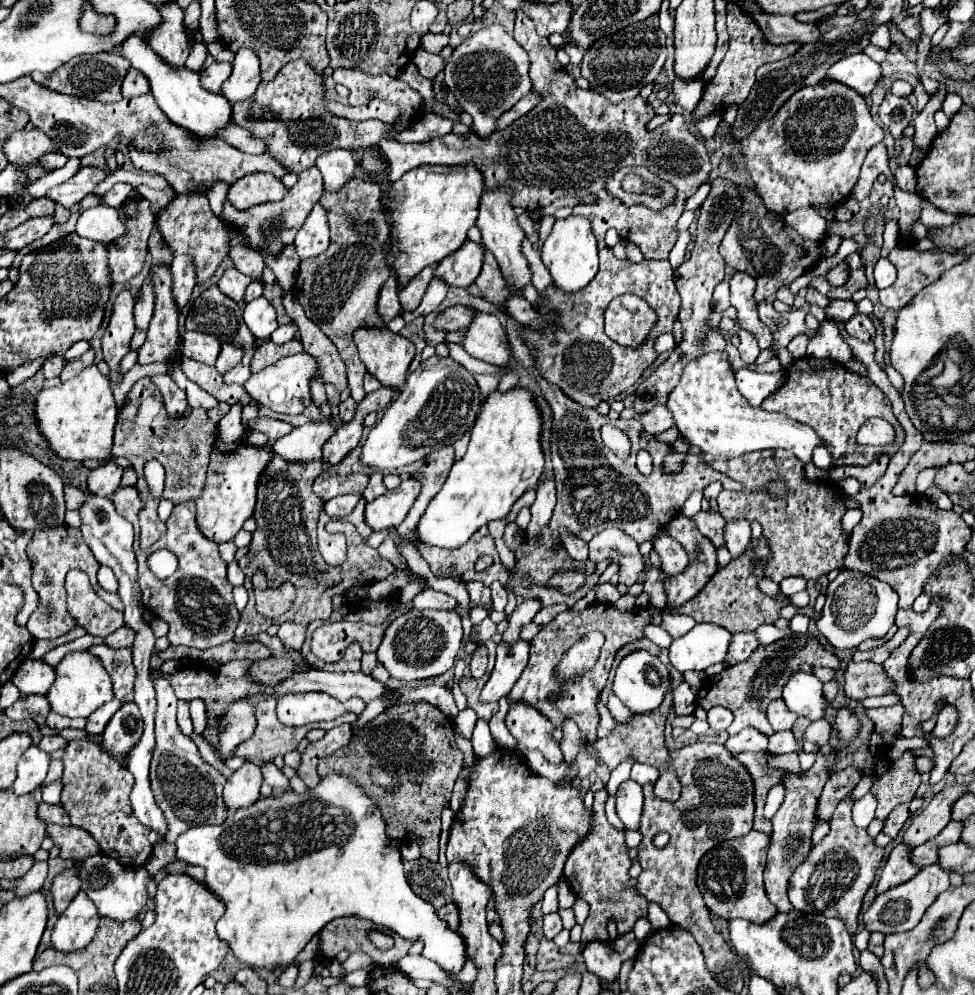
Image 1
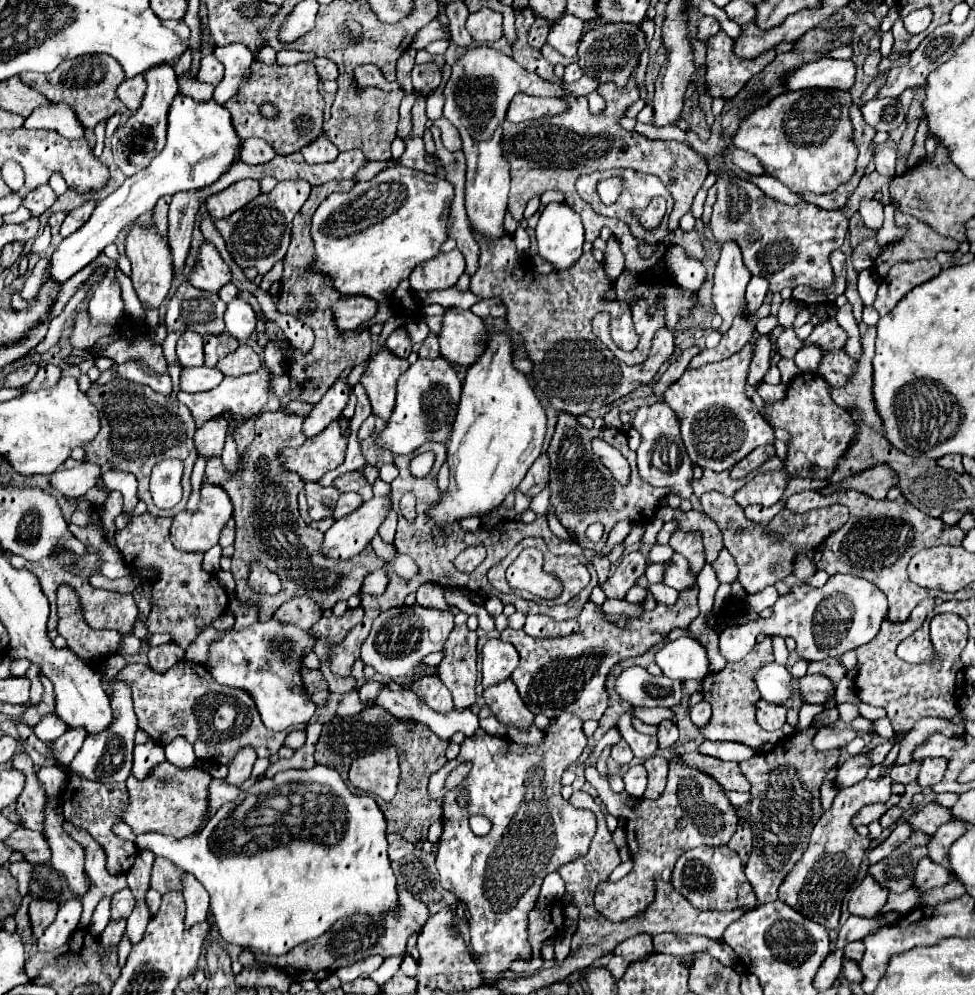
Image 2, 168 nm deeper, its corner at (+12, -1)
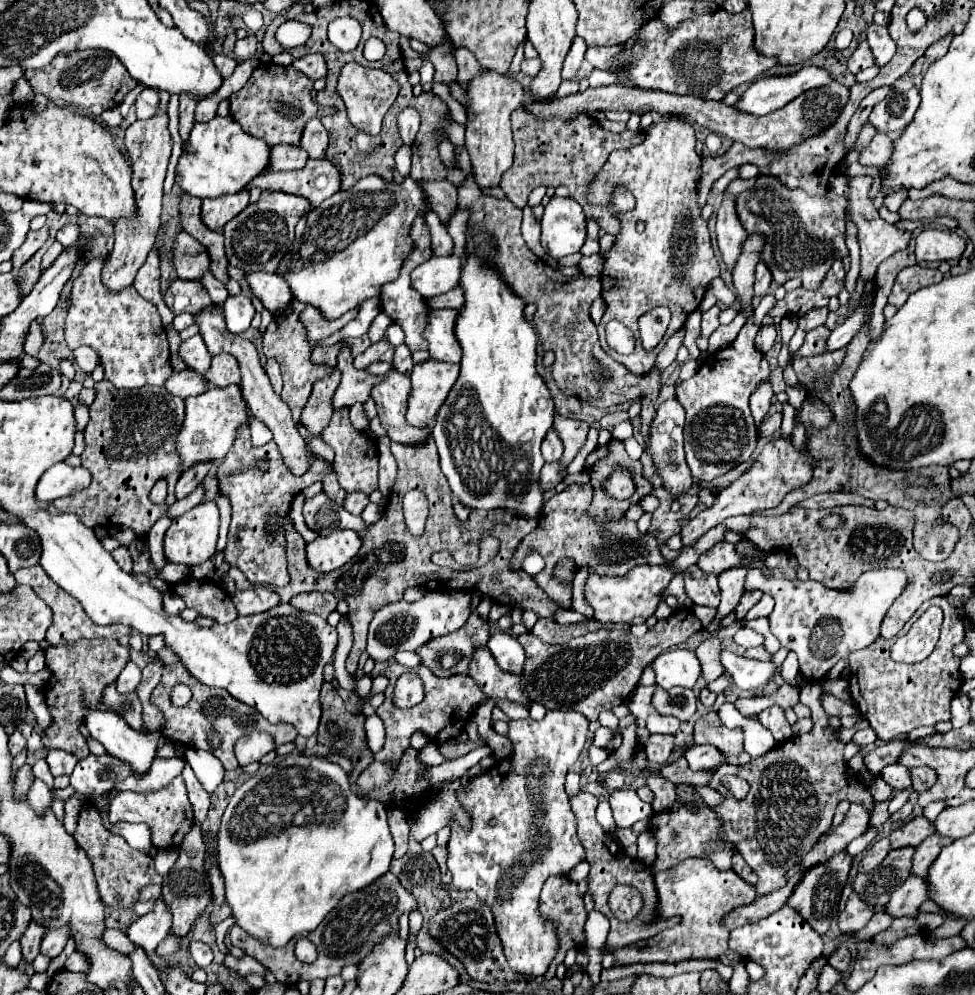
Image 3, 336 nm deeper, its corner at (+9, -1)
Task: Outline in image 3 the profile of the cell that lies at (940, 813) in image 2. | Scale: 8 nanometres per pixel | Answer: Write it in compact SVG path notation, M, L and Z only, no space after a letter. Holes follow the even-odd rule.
M919 815L915 819L911 819L909 823L901 825L899 829L893 829L889 835L891 841L891 849L901 849L901 847L917 847L925 837L929 837L931 831L931 823Z

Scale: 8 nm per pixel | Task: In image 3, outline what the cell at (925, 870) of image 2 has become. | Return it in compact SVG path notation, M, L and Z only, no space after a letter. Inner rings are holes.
M909 875L909 879L903 885L899 885L891 895L885 913L891 915L893 919L915 915L915 911L925 899L927 899L927 883L923 883L923 877Z

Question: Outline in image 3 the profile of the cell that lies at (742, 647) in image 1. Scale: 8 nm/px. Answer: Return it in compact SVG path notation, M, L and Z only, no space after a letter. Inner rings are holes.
M883 567L883 569L873 569L873 571L865 571L855 587L851 591L831 591L827 587L823 587L819 581L799 581L799 579L767 579L761 575L761 569L749 569L747 573L747 589L759 589L763 593L775 595L775 609L769 615L769 625L771 625L771 633L777 637L777 641L793 651L799 659L799 673L803 675L805 681L809 683L819 683L825 679L825 675L829 673L829 669L841 661L847 659L847 655L855 649L863 649L869 647L877 637L879 637L879 627L883 621L883 615L887 613L887 609L891 607L891 603L905 591L905 587L909 585L909 577L903 569L893 569L893 567Z

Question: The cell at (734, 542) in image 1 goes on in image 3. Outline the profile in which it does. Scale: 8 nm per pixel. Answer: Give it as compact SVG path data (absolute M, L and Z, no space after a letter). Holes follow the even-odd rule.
M735 567L735 571L725 571L723 575L719 575L721 603L717 607L713 621L707 625L707 633L717 631L721 627L721 621L739 605L745 593L745 575L747 575L747 567Z

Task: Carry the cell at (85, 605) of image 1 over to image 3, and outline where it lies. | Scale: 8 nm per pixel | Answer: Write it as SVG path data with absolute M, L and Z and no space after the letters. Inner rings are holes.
M79 639L75 643L63 643L45 649L45 663L51 673L51 679L45 685L49 687L45 691L45 701L51 713L51 725L41 733L41 737L47 749L63 749L67 753L73 753L77 759L85 759L89 755L87 741L79 729L85 725L85 717L89 711L109 709L101 701L101 693L109 683L117 679L127 659L129 649L123 647L119 641L109 639Z

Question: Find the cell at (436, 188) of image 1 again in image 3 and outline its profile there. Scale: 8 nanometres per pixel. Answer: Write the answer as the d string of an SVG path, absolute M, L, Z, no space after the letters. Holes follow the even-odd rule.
M363 177L351 191L339 191L331 199L325 199L319 207L307 213L305 233L291 243L287 255L281 259L275 275L279 275L291 289L293 299L313 305L325 319L337 319L343 313L357 309L363 301L377 297L379 287L399 275L403 259L411 253L411 239L407 229L415 215L427 209L425 195L415 179L405 177L403 183L385 183L381 177Z

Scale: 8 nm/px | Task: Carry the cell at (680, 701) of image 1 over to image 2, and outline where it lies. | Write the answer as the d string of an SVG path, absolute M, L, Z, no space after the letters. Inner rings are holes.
M664 719L658 725L658 745L660 747L672 747L678 741L678 727L670 719Z

